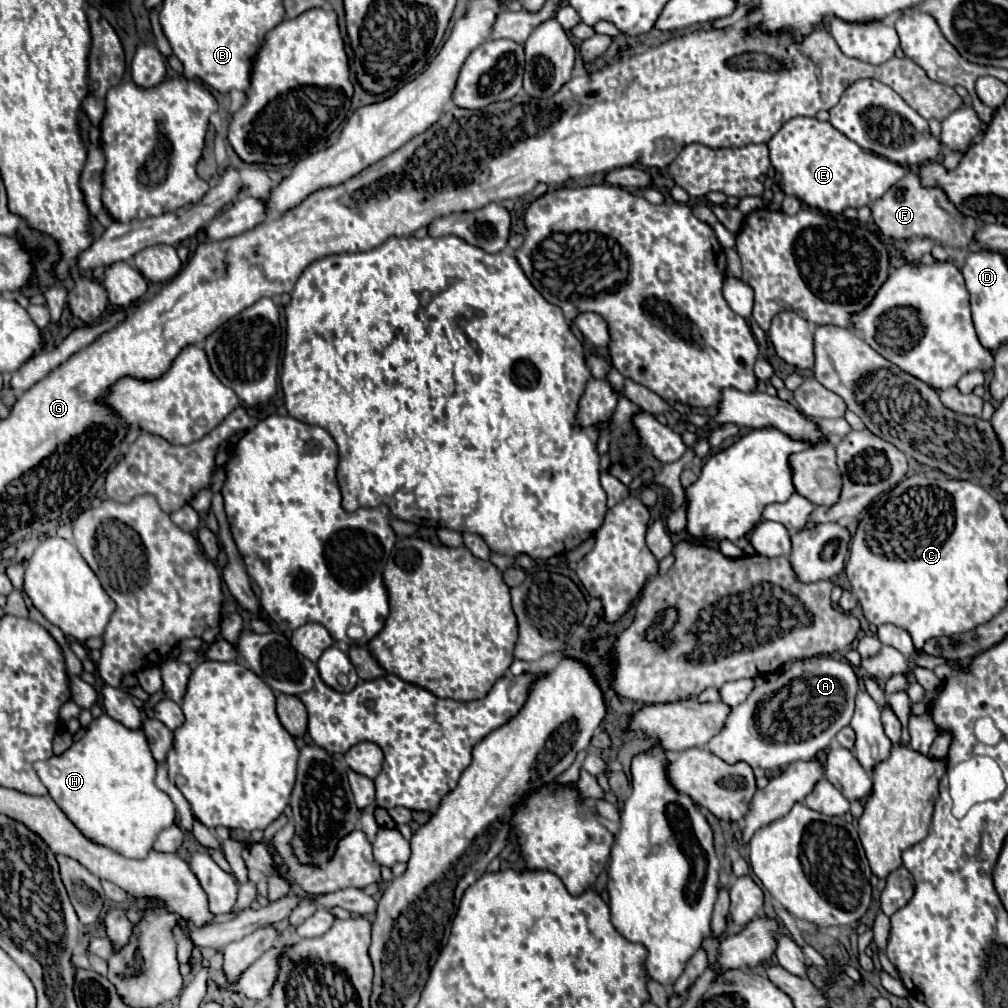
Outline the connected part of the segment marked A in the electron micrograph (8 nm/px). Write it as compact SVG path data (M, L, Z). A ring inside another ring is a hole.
M825 656L797 660L789 668L781 670L781 674L775 680L765 680L761 686L757 686L743 704L733 708L733 712L725 722L725 728L709 740L707 748L729 764L745 760L751 768L779 772L789 762L811 760L829 746L833 736L849 724L853 716L857 692L859 692L859 678L849 662L841 662Z

